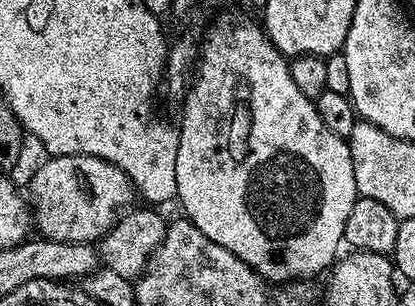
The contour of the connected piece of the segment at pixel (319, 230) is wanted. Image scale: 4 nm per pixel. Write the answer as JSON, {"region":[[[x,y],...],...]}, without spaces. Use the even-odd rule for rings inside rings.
{"region":[[[217,23],[205,35],[205,43],[200,48],[195,64],[195,74],[183,96],[185,108],[181,111],[179,122],[179,157],[175,157],[175,185],[177,186],[176,202],[181,203],[184,218],[190,219],[207,237],[215,241],[215,245],[223,245],[231,253],[239,256],[247,266],[258,272],[262,279],[273,285],[285,285],[290,281],[305,281],[308,275],[316,271],[324,272],[332,268],[343,247],[347,217],[351,214],[351,205],[359,198],[355,185],[355,165],[351,157],[351,149],[346,139],[331,133],[327,125],[323,125],[323,117],[319,117],[314,100],[301,95],[291,81],[289,64],[286,56],[280,55],[275,45],[265,36],[264,26],[253,23]]]}

